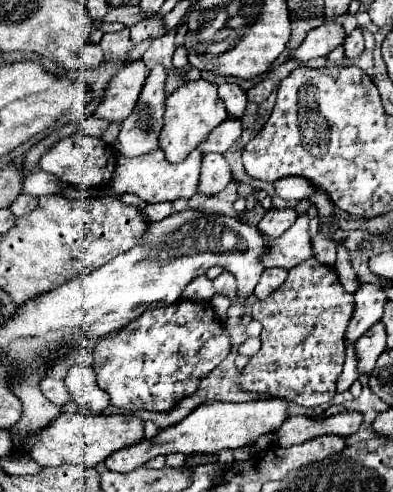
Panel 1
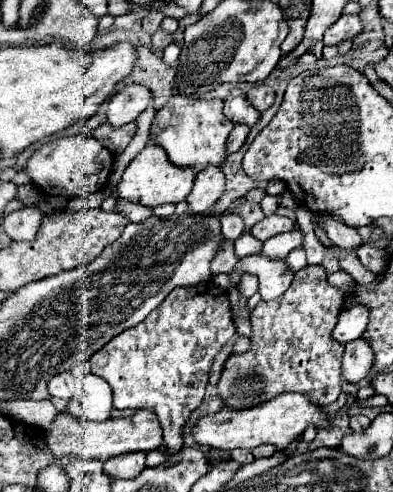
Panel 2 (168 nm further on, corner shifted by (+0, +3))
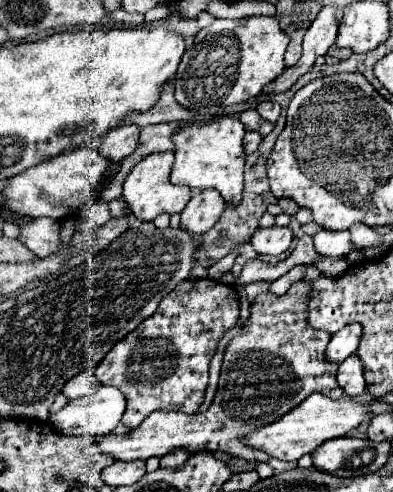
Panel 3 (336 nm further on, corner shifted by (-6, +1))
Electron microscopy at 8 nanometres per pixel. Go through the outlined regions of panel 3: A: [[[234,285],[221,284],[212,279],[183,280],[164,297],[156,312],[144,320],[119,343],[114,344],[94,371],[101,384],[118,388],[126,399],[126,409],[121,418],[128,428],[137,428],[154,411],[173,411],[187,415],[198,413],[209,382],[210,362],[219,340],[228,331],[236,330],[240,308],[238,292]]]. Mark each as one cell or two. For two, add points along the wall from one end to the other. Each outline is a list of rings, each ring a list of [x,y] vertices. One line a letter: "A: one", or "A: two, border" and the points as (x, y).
A: one

